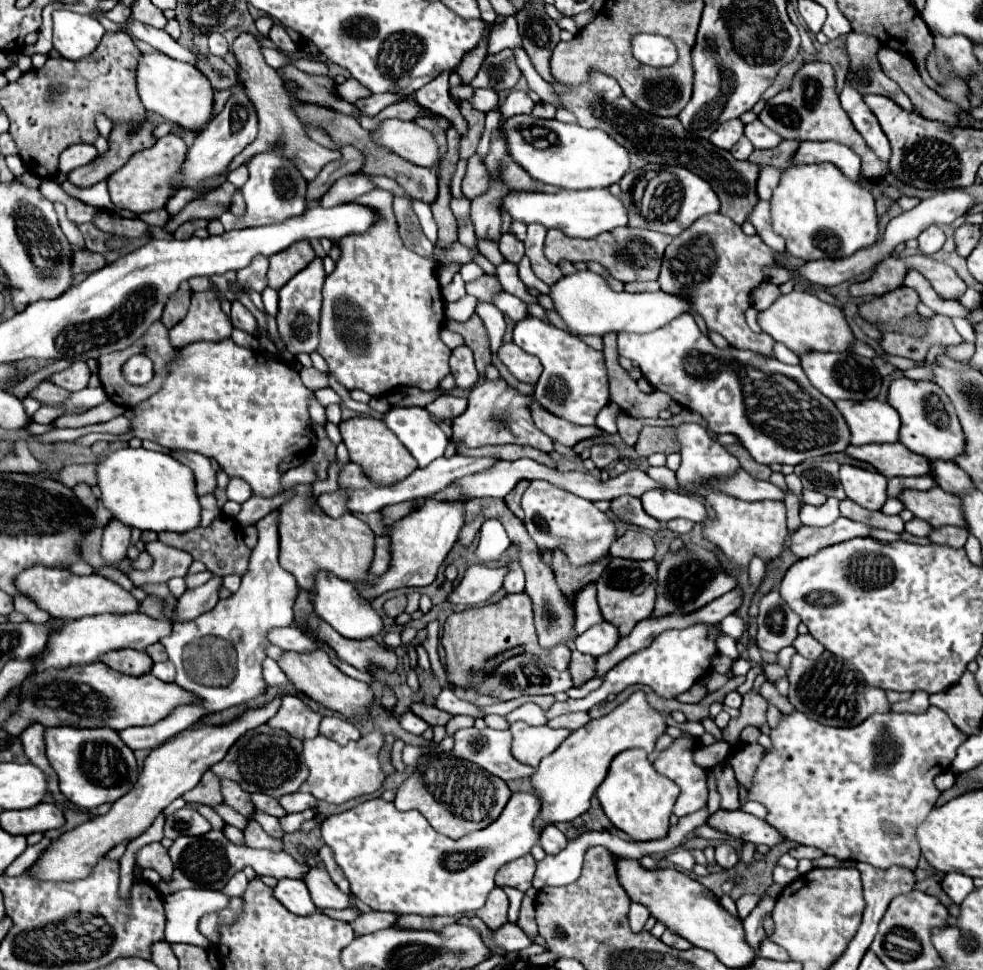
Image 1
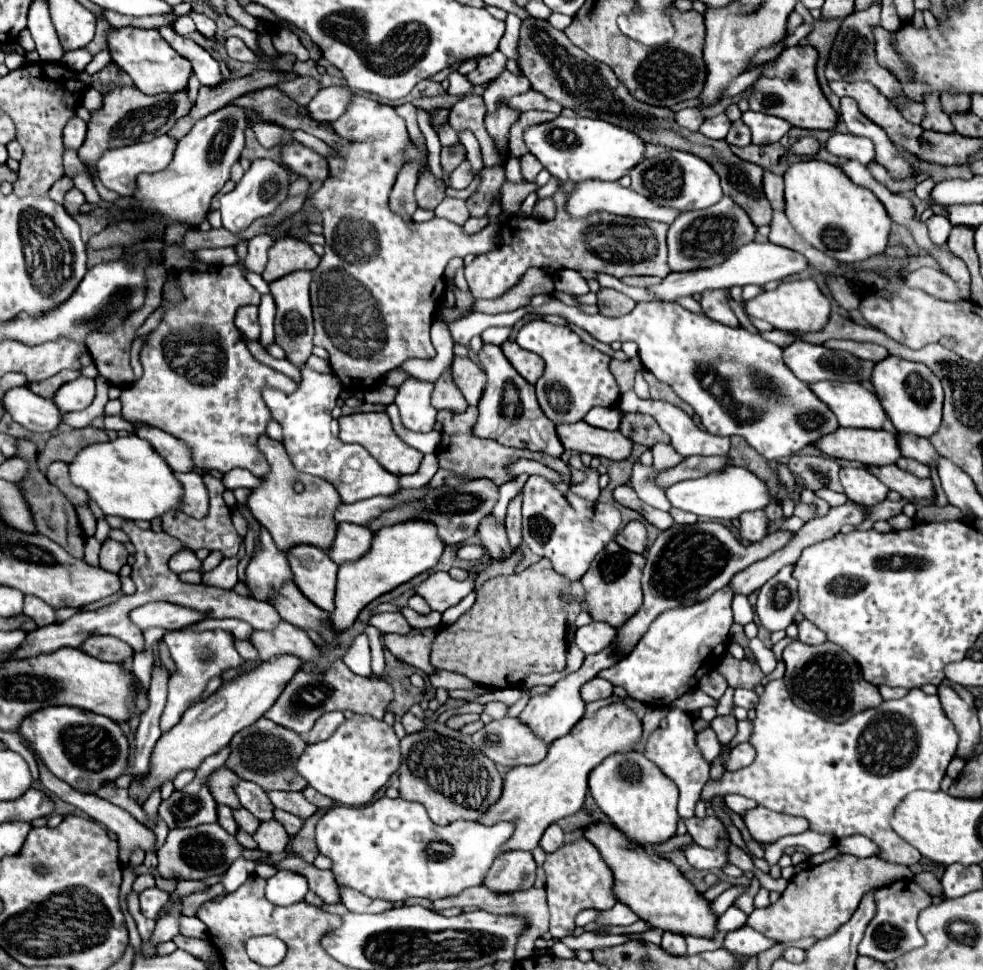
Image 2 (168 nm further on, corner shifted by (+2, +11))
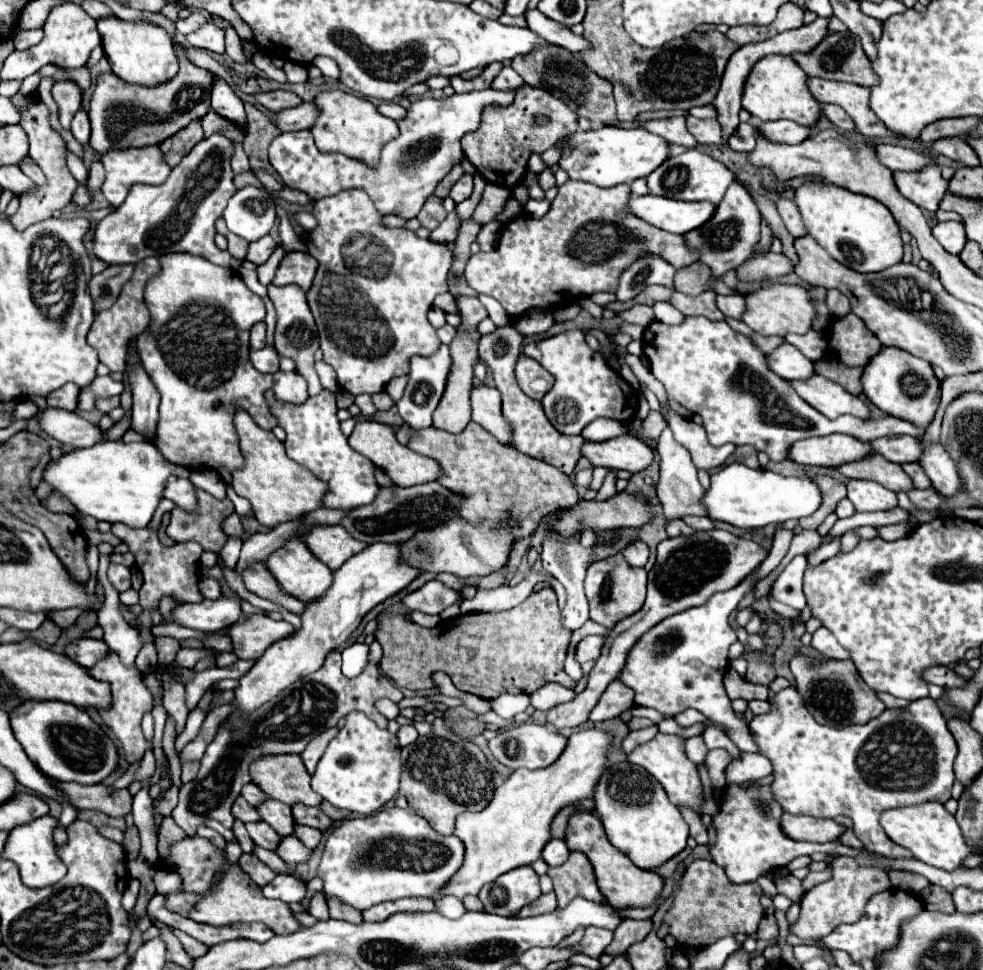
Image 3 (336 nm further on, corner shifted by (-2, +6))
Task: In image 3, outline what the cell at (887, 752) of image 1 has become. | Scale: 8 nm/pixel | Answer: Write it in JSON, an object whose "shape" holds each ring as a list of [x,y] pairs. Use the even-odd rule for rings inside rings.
{"shape":[[[793,687],[775,693],[769,705],[771,713],[755,715],[749,723],[749,729],[753,741],[759,747],[759,753],[773,763],[773,781],[769,783],[769,787],[781,809],[791,815],[809,815],[823,819],[845,815],[853,821],[853,833],[857,835],[857,839],[861,839],[865,849],[885,857],[913,857],[913,853],[907,853],[907,849],[901,849],[901,845],[895,845],[887,837],[887,833],[883,833],[883,827],[879,825],[879,813],[891,807],[917,805],[925,801],[945,803],[951,797],[957,745],[937,703],[931,697],[925,697],[909,703],[905,709],[885,709],[879,717],[871,719],[865,725],[849,725],[843,729],[819,725],[805,709],[801,695]]]}

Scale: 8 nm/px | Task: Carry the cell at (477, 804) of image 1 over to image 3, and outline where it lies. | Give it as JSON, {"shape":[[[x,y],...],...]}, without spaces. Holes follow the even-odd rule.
{"shape":[[[443,719],[433,721],[433,731],[429,735],[403,747],[401,763],[403,773],[399,793],[405,795],[413,811],[427,819],[429,825],[441,835],[453,835],[455,817],[459,813],[483,811],[495,791],[483,751],[447,729]]]}

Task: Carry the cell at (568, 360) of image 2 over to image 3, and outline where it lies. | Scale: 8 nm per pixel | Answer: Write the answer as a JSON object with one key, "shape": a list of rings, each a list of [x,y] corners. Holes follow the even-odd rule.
{"shape":[[[563,331],[547,339],[527,343],[523,353],[539,361],[555,377],[553,389],[545,393],[541,403],[547,419],[559,433],[579,435],[585,425],[597,417],[611,417],[621,423],[629,423],[637,415],[637,393],[617,371],[607,365],[601,353],[593,351],[585,343],[583,331]]]}

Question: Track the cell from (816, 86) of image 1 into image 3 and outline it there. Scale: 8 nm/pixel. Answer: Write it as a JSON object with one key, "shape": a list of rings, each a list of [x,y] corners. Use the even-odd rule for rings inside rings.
{"shape":[[[771,55],[757,61],[743,89],[743,109],[761,121],[789,119],[807,127],[815,127],[821,117],[821,105],[807,89],[807,73],[803,73],[803,69],[799,69],[795,59],[789,55]]]}

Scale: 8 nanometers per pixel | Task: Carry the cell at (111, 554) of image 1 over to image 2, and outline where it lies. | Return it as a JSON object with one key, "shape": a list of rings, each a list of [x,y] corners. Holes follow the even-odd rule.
{"shape":[[[107,540],[103,546],[101,546],[101,568],[107,570],[107,572],[113,572],[113,574],[119,574],[119,570],[127,564],[127,550],[121,542],[115,542],[115,540]]]}

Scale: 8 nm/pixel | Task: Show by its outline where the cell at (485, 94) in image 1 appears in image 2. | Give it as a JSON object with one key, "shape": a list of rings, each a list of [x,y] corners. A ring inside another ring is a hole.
{"shape":[[[451,72],[451,74],[449,74],[449,94],[465,96],[465,94],[469,94],[469,92],[473,92],[473,88],[471,88],[471,84],[467,82],[467,78],[465,78],[463,74],[459,74],[459,72]]]}

